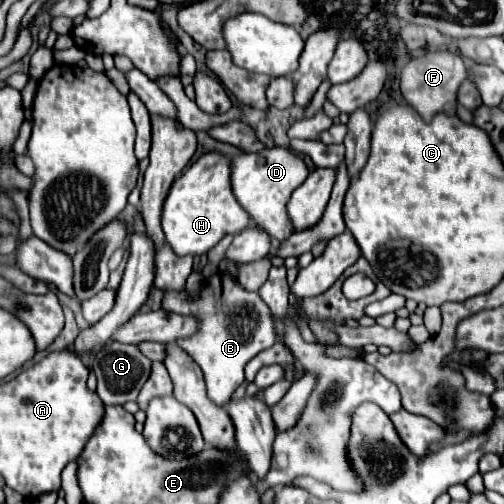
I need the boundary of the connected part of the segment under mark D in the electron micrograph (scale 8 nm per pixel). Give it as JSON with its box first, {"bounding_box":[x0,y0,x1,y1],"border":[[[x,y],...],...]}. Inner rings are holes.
{"bounding_box":[230,148,308,242],"border":[[[266,148],[260,154],[240,154],[234,156],[230,160],[230,168],[232,168],[232,192],[238,200],[238,204],[250,214],[250,218],[264,228],[266,232],[270,232],[272,236],[276,236],[280,242],[286,240],[292,232],[290,228],[290,220],[286,214],[286,202],[290,198],[290,194],[308,178],[308,168],[304,164],[304,160],[292,152],[288,152],[286,148]]]}

